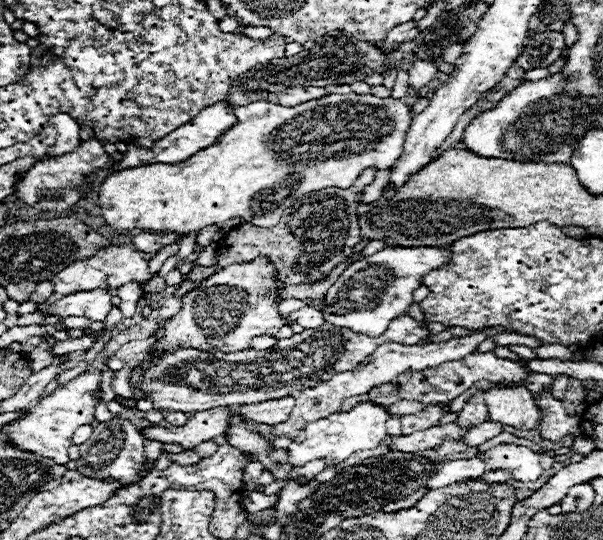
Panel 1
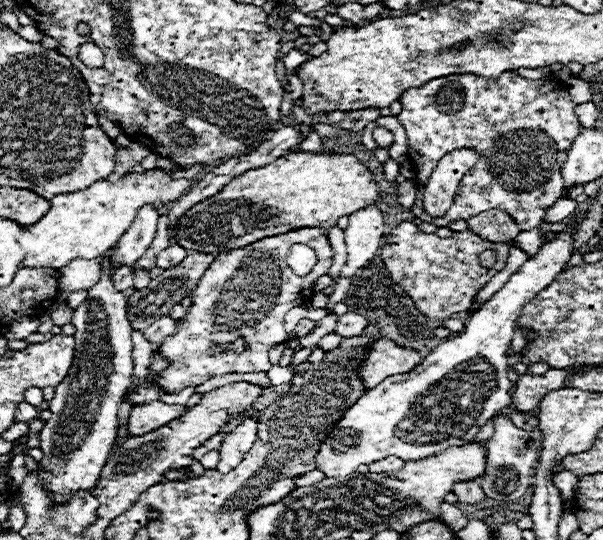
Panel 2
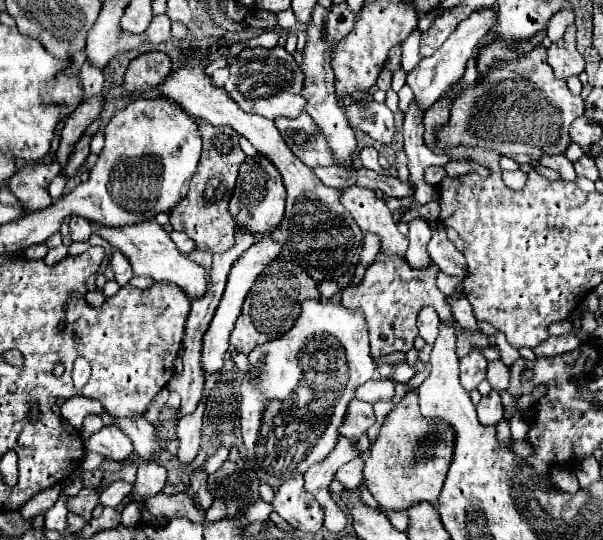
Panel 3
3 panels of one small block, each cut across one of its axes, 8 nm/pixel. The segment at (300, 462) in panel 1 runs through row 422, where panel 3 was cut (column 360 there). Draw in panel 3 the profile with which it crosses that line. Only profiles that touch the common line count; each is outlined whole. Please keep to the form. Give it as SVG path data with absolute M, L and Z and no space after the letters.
M324 298L304 300L300 318L296 318L292 330L272 342L256 346L248 354L248 362L250 370L240 382L242 438L246 444L246 460L254 468L256 476L270 486L280 486L294 474L306 472L314 462L320 462L330 454L340 436L338 428L344 422L356 388L370 380L376 370L370 356L368 324L364 322L364 314Z

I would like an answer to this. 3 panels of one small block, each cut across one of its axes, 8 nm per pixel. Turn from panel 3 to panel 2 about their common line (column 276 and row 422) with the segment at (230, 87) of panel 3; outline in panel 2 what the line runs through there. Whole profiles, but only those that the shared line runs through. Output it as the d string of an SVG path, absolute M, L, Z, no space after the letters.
M110 260L102 264L102 270L102 280L88 290L86 304L90 306L74 310L74 362L66 380L56 386L56 394L48 402L52 418L40 430L40 450L44 452L40 472L50 480L46 488L58 488L58 500L66 500L66 496L78 488L92 490L96 486L118 434L118 406L130 386L134 370L126 298L112 286Z

